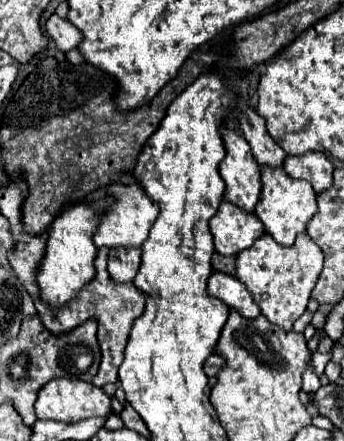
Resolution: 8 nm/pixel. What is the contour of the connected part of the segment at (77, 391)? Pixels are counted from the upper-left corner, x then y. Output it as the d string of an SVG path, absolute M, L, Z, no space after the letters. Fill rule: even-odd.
M57 378L39 390L39 418L79 422L93 416L109 416L111 398L85 380Z

